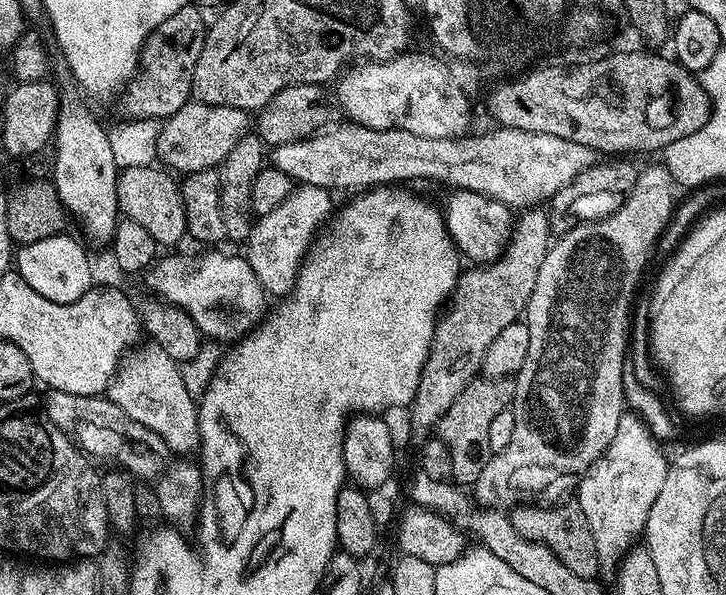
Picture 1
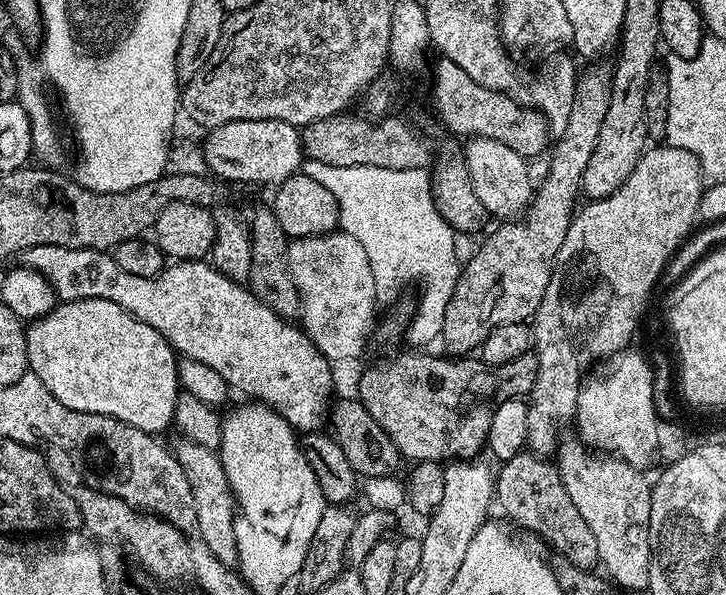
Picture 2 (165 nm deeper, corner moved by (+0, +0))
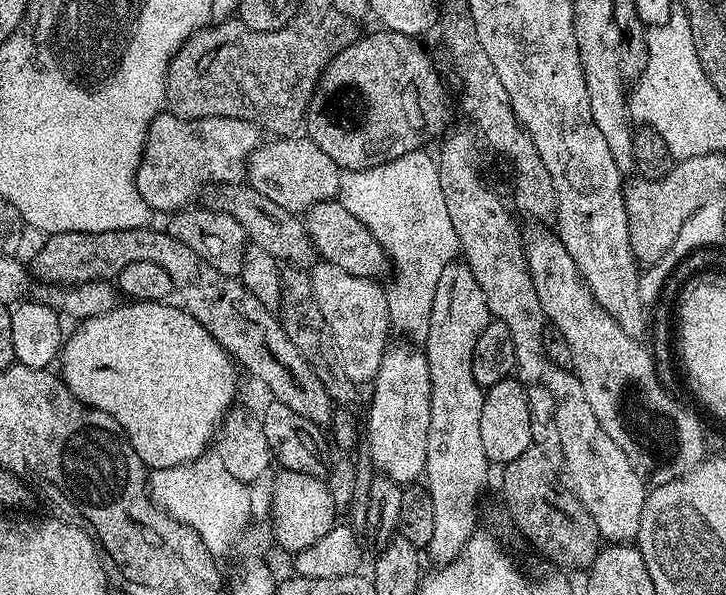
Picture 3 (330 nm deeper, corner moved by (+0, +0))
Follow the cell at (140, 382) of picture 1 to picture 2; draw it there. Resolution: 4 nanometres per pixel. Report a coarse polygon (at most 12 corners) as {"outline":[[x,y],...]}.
{"outline":[[187,438],[174,455],[202,542],[235,565],[238,509],[220,453]]}

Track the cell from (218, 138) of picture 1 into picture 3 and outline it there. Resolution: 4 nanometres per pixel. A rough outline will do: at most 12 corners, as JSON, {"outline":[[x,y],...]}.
{"outline":[[272,138],[246,180],[282,210],[340,194],[341,169],[307,138]]}

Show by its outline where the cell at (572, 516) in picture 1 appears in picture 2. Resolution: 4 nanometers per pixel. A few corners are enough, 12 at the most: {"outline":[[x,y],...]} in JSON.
{"outline":[[503,461],[494,500],[574,566],[599,565],[594,530],[555,463]]}

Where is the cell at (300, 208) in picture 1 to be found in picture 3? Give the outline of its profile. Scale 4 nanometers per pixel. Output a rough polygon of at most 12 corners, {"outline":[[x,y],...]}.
{"outline":[[323,262],[310,275],[357,386],[390,344],[385,285]]}

